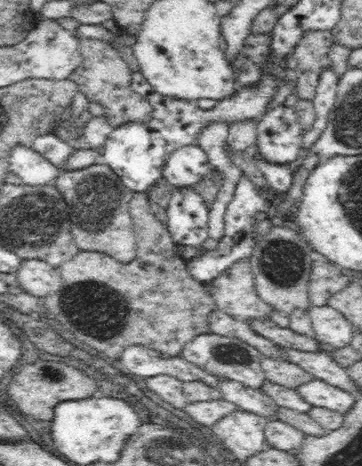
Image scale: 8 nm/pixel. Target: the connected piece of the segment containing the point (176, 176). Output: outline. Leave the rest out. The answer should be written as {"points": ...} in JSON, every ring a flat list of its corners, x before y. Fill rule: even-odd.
{"points":[[192,143,170,155,163,169,163,177,180,189,199,182,211,169,208,154]]}

